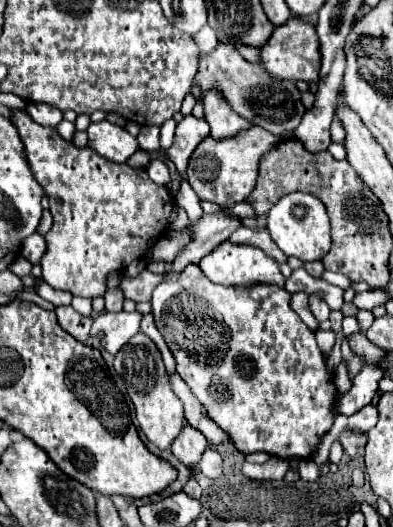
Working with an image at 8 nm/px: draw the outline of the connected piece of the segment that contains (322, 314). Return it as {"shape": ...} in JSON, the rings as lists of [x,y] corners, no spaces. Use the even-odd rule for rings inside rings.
{"shape":[[[310,296],[310,312],[314,314],[314,318],[316,318],[316,322],[324,322],[324,320],[328,320],[328,314],[330,314],[330,308],[328,308],[328,304],[324,302],[324,300],[320,300],[318,296]]]}

